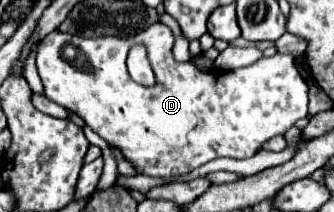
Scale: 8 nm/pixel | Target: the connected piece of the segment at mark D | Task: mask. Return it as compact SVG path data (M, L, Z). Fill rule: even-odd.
M160 22L130 38L82 38L74 34L50 32L50 36L40 42L36 54L44 96L66 110L76 112L98 136L102 136L108 144L114 144L138 174L156 178L186 176L220 156L250 158L262 148L264 142L284 134L300 118L308 116L308 84L298 72L294 56L276 54L272 58L260 58L256 64L246 68L230 72L204 72L196 68L194 62L176 62L172 56L172 44L174 36L170 28ZM134 44L144 44L148 50L148 60L156 74L156 84L150 88L136 84L126 70L126 56Z

